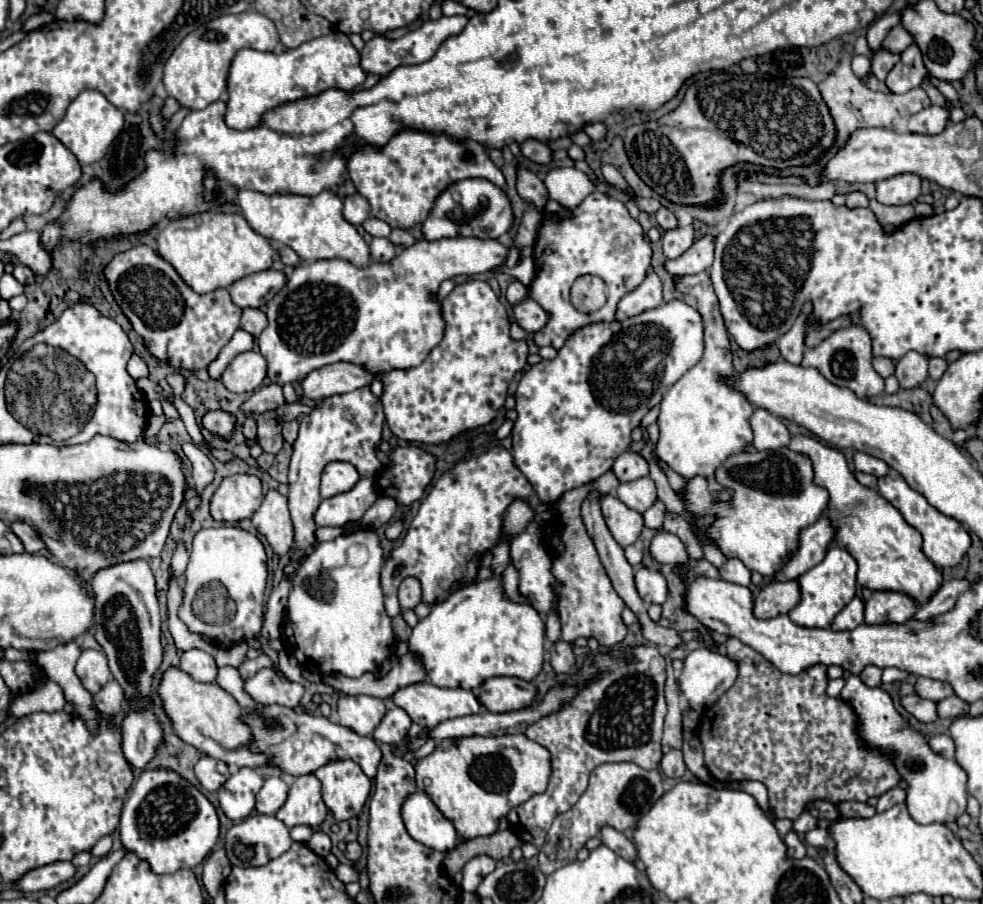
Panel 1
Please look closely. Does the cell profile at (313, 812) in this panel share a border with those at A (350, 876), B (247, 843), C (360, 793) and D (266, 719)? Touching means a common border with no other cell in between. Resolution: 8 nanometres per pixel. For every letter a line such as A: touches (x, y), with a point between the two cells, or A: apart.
A: apart
B: touches (282, 821)
C: touches (321, 791)
D: touches (303, 774)

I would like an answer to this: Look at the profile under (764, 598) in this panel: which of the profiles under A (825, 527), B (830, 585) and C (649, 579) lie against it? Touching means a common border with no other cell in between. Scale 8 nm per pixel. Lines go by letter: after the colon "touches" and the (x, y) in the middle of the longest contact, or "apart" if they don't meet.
A: touches (784, 580)
B: touches (799, 597)
C: apart

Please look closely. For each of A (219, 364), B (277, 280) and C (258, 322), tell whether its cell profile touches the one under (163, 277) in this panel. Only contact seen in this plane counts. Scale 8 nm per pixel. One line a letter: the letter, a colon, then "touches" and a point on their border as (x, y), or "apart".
A: touches (223, 348)
B: touches (232, 299)
C: touches (240, 318)

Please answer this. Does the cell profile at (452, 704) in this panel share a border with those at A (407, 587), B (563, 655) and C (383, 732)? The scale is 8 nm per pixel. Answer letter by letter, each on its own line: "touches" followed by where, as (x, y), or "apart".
A: apart
B: apart
C: touches (404, 710)

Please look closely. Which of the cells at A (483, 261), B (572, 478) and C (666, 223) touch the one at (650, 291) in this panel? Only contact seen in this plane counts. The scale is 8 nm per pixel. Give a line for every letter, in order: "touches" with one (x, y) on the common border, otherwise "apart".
A: apart
B: touches (640, 313)
C: apart

